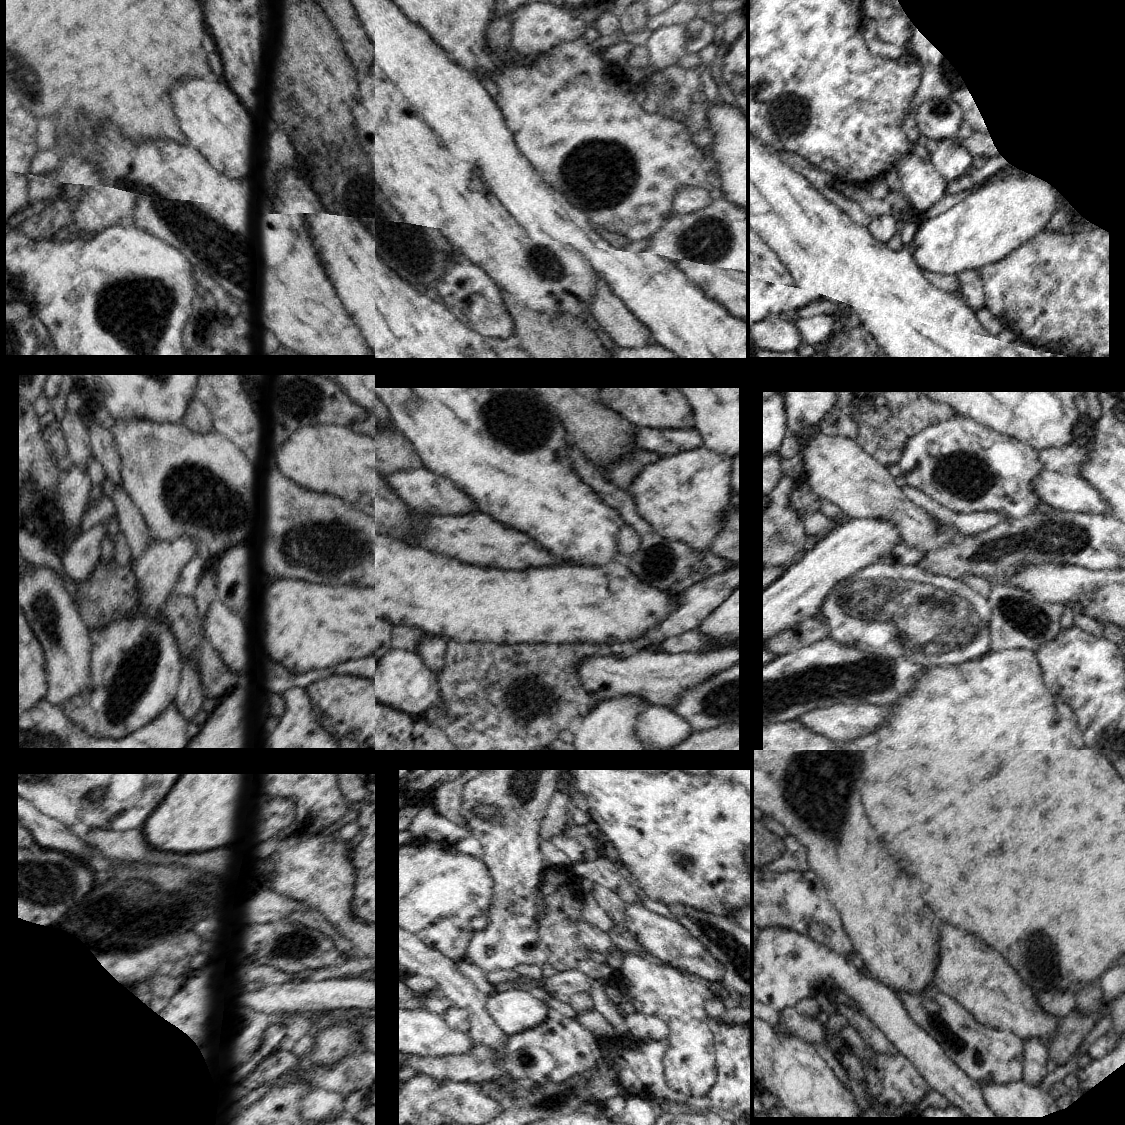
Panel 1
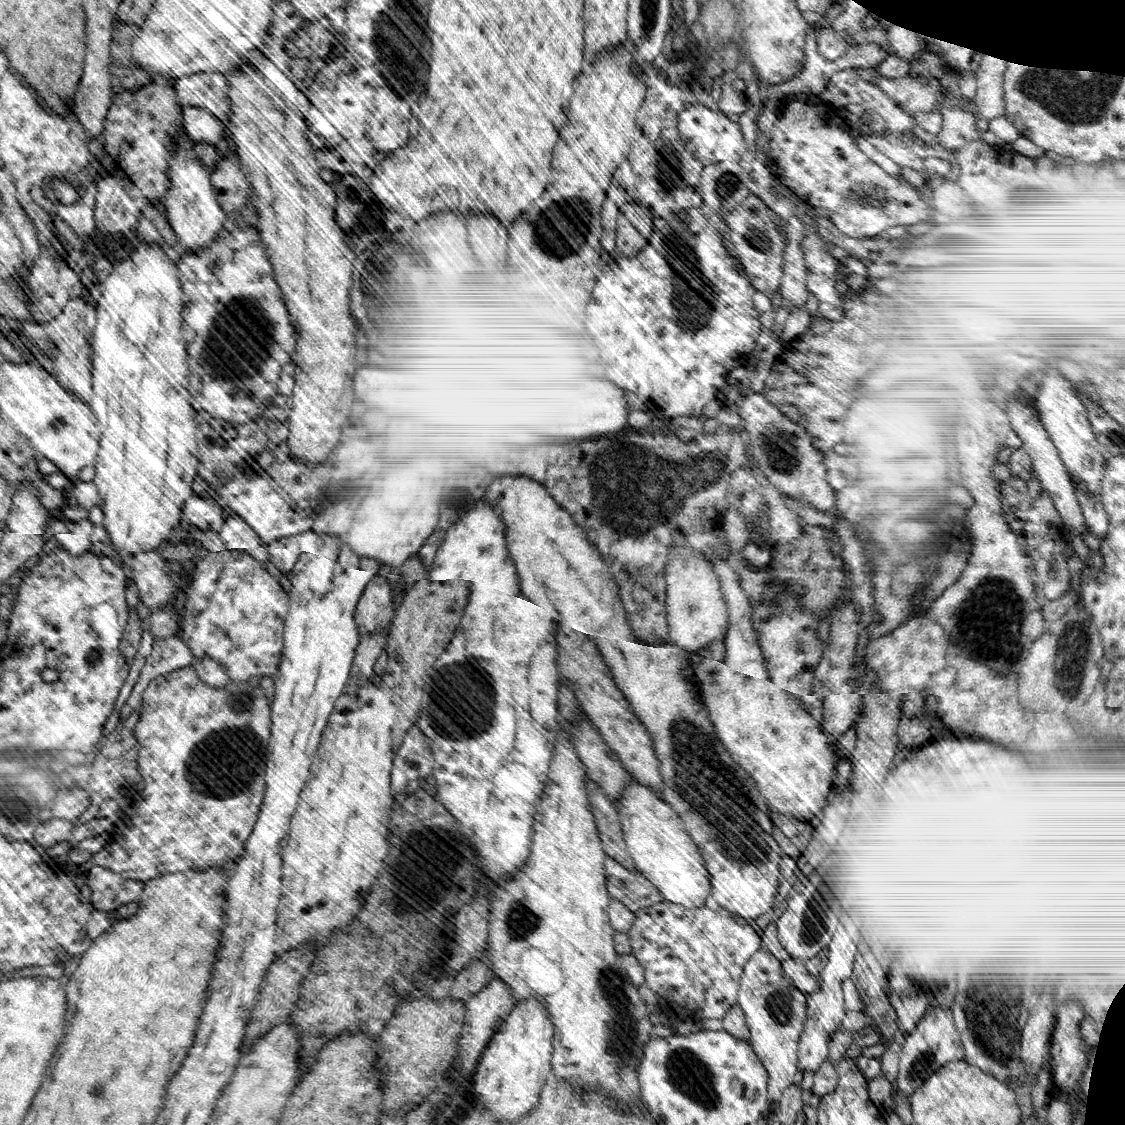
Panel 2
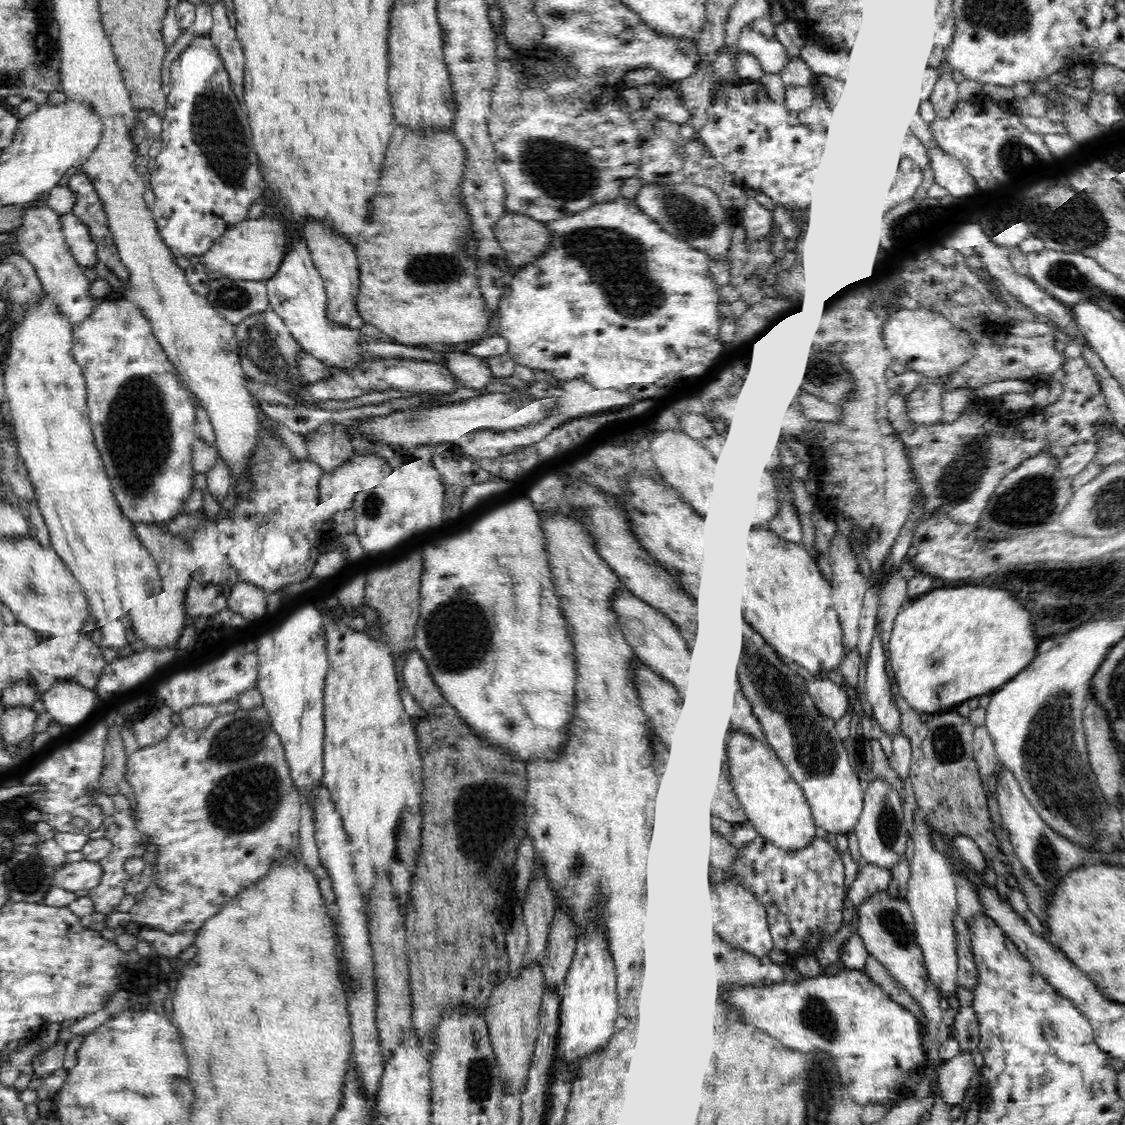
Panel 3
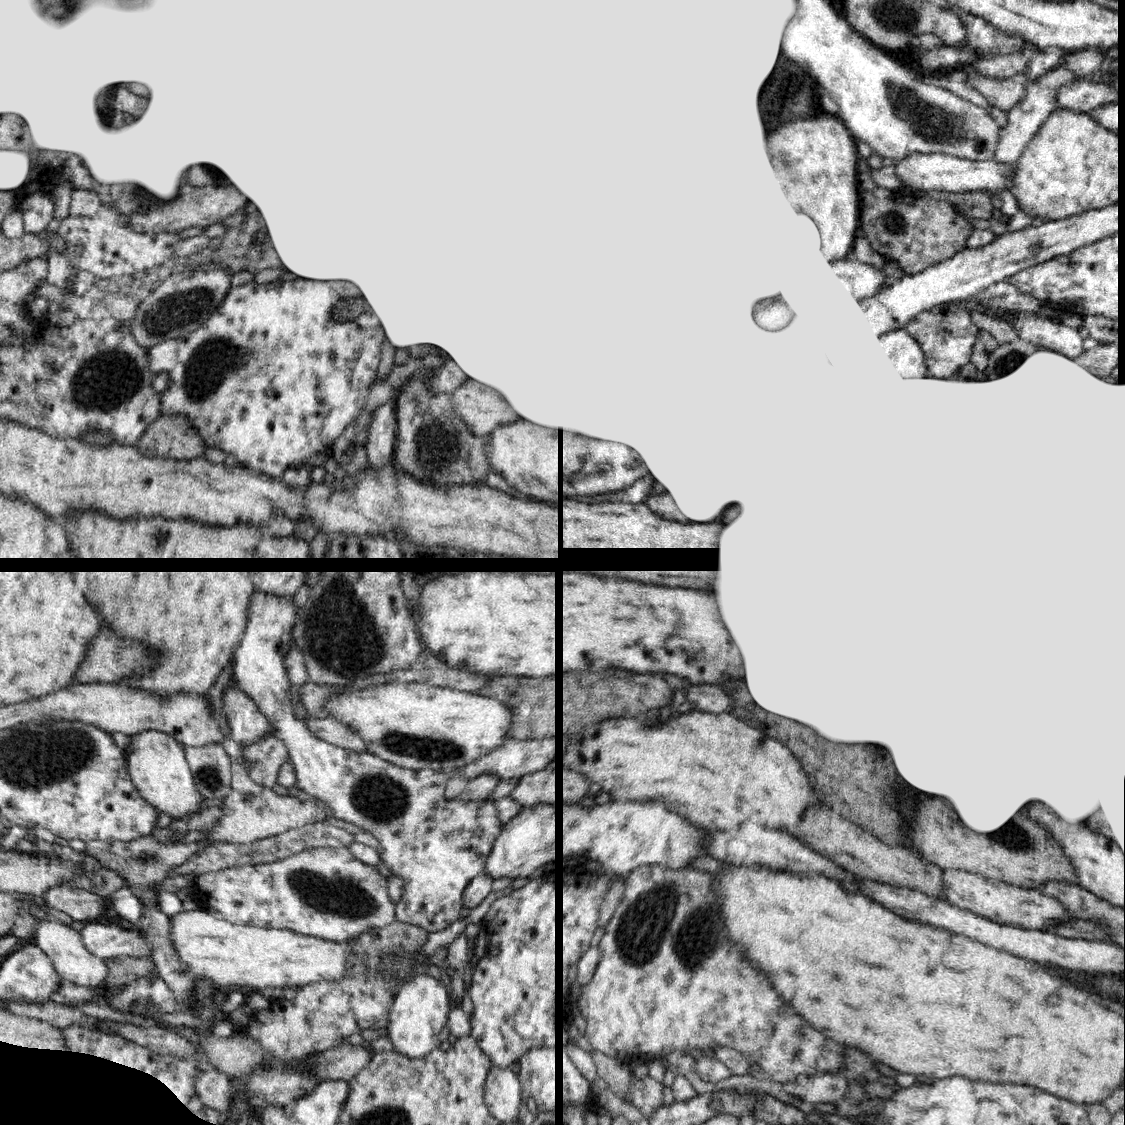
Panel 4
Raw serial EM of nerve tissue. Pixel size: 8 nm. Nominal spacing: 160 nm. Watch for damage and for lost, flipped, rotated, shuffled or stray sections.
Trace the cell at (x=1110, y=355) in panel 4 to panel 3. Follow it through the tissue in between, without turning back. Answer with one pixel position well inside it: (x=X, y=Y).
(x=877, y=972)

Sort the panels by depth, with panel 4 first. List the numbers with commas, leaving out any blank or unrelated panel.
4, 3, 2, 1

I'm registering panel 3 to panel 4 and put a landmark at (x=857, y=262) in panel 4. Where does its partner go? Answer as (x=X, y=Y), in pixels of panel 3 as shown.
(x=908, y=723)

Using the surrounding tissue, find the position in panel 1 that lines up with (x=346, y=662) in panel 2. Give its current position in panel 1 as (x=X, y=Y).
(x=646, y=332)

